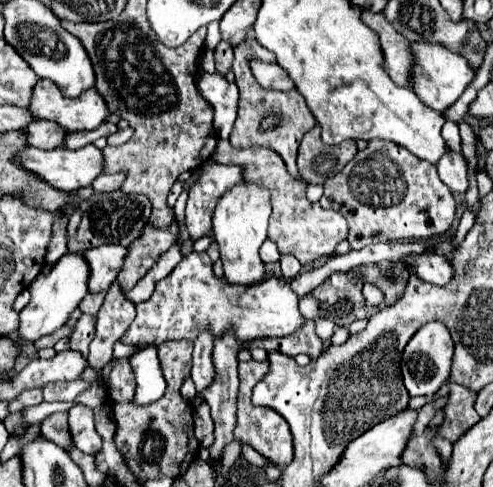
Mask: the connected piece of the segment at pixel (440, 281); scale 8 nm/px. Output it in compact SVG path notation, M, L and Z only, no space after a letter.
M419 254L419 256L409 256L405 260L407 268L411 270L411 266L415 266L417 276L429 284L435 286L447 286L453 280L453 266L439 254Z

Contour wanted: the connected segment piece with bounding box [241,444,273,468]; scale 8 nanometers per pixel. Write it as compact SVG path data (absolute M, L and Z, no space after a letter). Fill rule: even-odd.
M243 444L243 448L241 448L241 456L245 456L253 466L259 466L259 468L267 468L267 466L273 466L273 462L269 462L265 456L261 456L261 454L257 454L251 446L245 446Z

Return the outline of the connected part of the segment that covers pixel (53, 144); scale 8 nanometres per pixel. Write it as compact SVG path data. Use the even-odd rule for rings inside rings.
M47 120L33 122L33 126L27 126L25 132L27 132L31 146L45 148L45 150L61 148L65 142L65 136L67 136L65 128L57 126L57 122L47 122Z

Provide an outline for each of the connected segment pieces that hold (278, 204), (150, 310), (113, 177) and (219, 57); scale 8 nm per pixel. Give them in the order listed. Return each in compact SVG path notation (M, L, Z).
M219 142L217 150L211 156L219 164L239 164L245 170L245 180L253 184L261 184L271 194L271 218L269 218L269 240L273 240L279 248L279 254L295 256L303 268L313 266L319 258L331 258L337 244L347 240L347 222L335 210L321 208L319 202L309 202L305 196L307 184L303 180L293 178L281 156L269 148L247 148L237 150L229 142Z
M191 252L175 266L175 270L167 278L157 282L155 292L151 294L147 302L137 304L137 318L133 320L133 326L129 334L125 334L123 342L125 344L143 342L143 344L155 344L155 346L167 340L193 342L199 336L199 332L205 332L205 330L209 330L213 336L223 336L225 332L235 330L235 338L239 342L247 342L247 340L255 340L263 336L285 336L285 334L293 334L297 326L301 326L301 312L297 308L297 300L299 296L291 290L285 278L267 278L267 282L261 282L251 288L229 286L223 278L213 276L211 258L207 256L207 252Z
M125 172L103 174L101 178L97 178L97 182L93 182L93 190L95 192L113 192L113 190L119 190L123 182L125 182Z
M219 42L219 46L215 48L217 74L227 76L231 72L231 64L233 64L233 46L229 42Z

